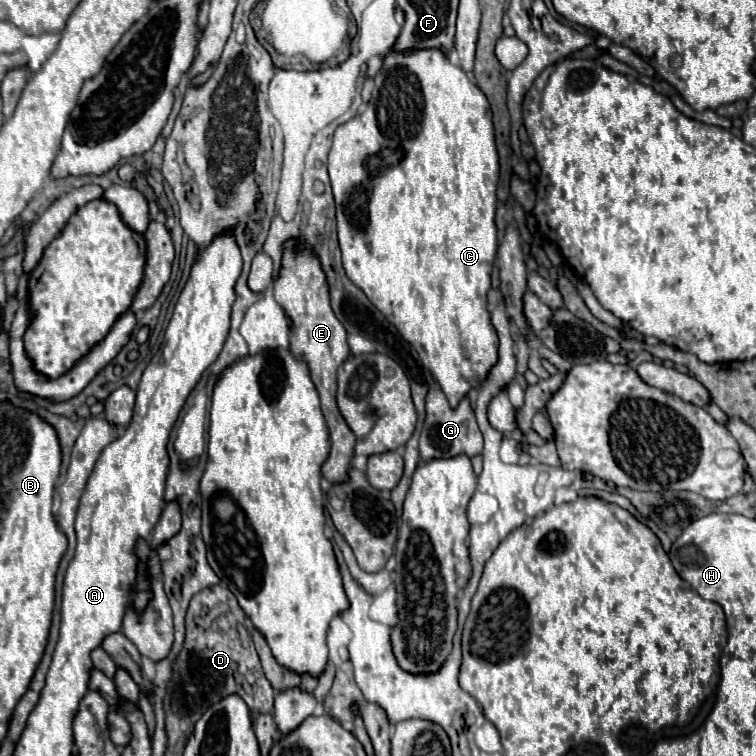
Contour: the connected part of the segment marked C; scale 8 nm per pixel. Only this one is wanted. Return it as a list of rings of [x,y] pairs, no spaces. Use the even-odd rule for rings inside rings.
[[[412,48],[412,50],[388,50],[384,54],[384,62],[380,68],[380,74],[374,78],[374,92],[370,102],[366,104],[366,110],[346,124],[338,126],[334,132],[334,144],[328,156],[328,174],[334,190],[336,200],[336,220],[338,220],[338,240],[342,250],[342,264],[346,270],[346,276],[368,296],[368,300],[386,316],[386,320],[396,326],[396,330],[402,334],[406,342],[414,350],[418,350],[418,356],[422,364],[432,372],[438,386],[446,394],[452,408],[460,402],[464,394],[472,386],[478,386],[480,380],[486,378],[492,364],[496,364],[496,352],[498,352],[498,340],[496,330],[490,324],[490,314],[486,310],[486,292],[490,290],[490,272],[496,258],[498,238],[496,238],[496,184],[498,184],[498,152],[494,146],[494,128],[492,128],[492,110],[488,120],[488,100],[484,92],[472,84],[466,76],[466,72],[460,66],[450,64],[448,56],[438,48]]]

